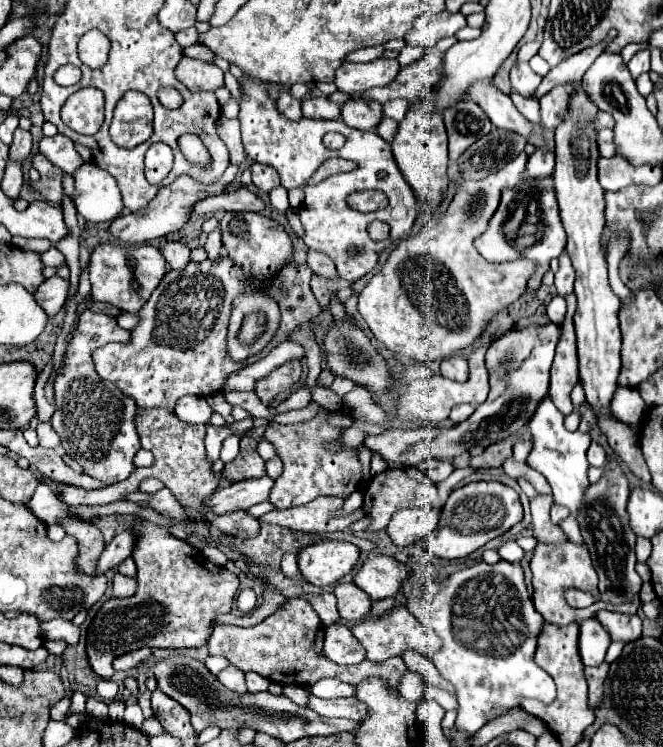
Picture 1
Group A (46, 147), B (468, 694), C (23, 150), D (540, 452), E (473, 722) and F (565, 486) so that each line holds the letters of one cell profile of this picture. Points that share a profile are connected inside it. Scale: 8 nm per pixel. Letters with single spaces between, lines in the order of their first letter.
A
B E
C
D F

